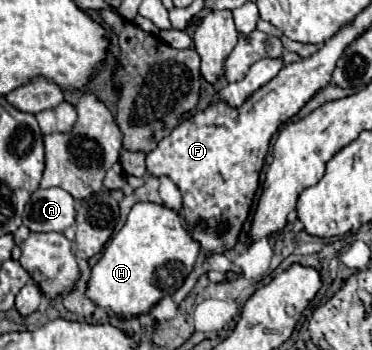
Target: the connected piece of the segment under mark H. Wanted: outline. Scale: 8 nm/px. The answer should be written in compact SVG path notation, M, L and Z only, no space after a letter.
M137 203L131 209L123 229L109 239L101 259L93 265L85 297L103 309L109 309L119 319L133 319L147 315L161 299L173 295L185 283L187 275L193 271L197 257L199 257L199 245L189 237L181 217L175 211L155 203Z

